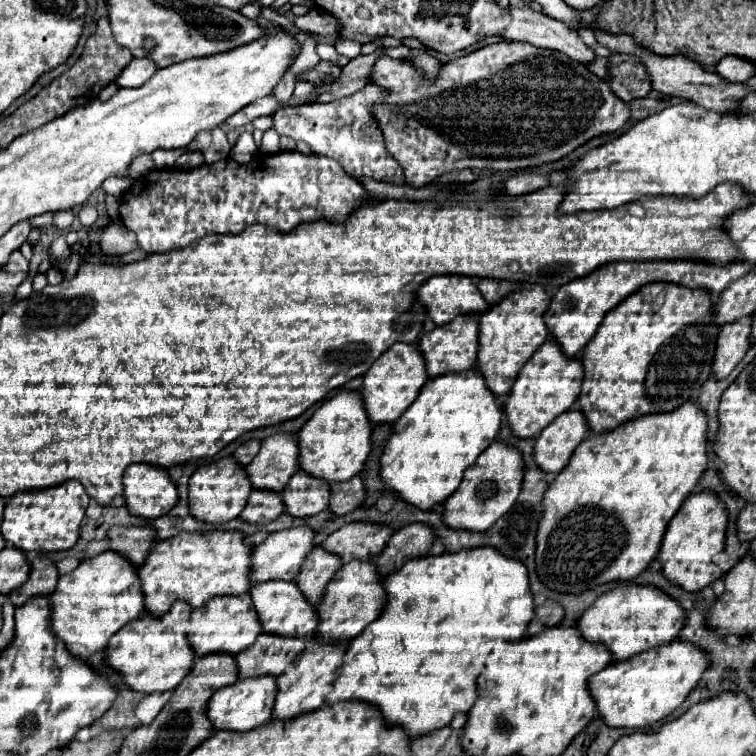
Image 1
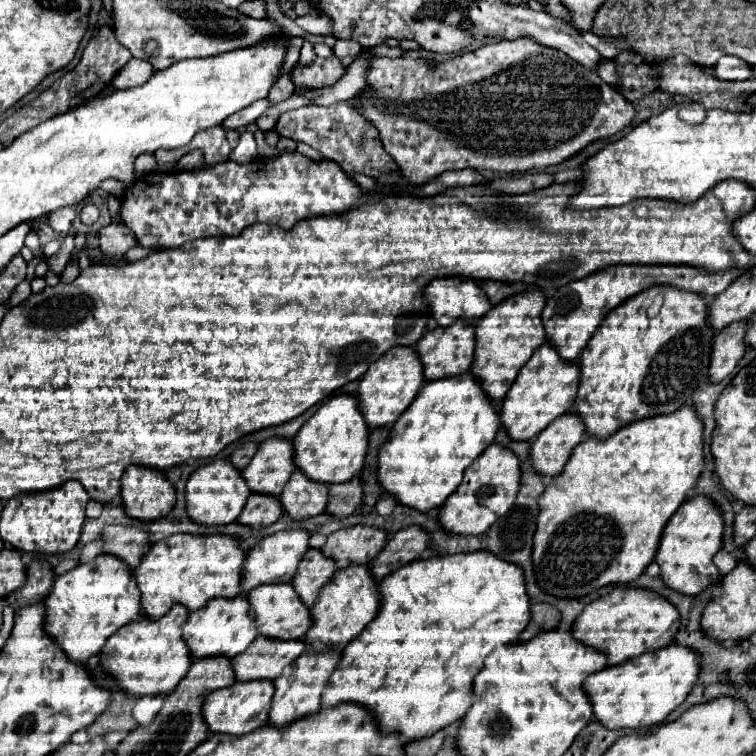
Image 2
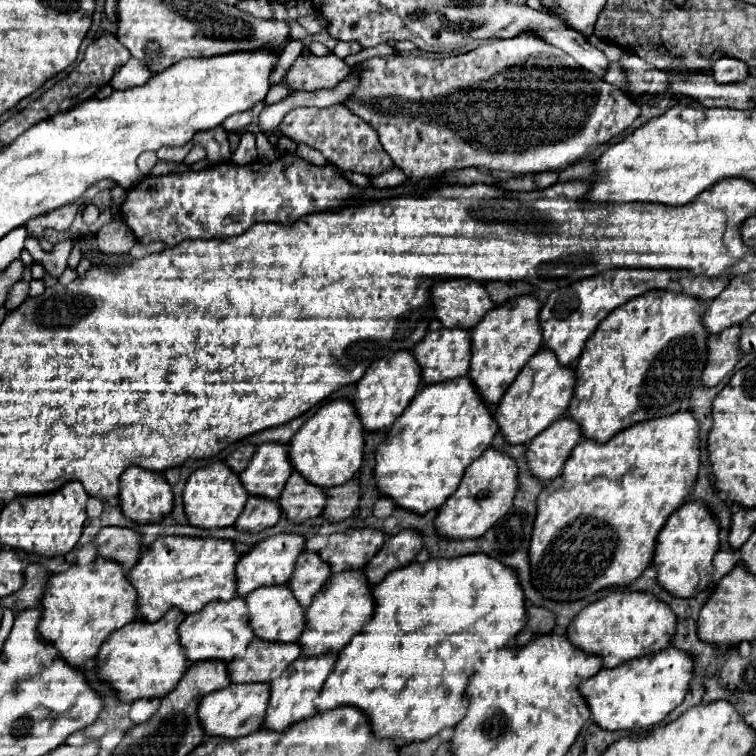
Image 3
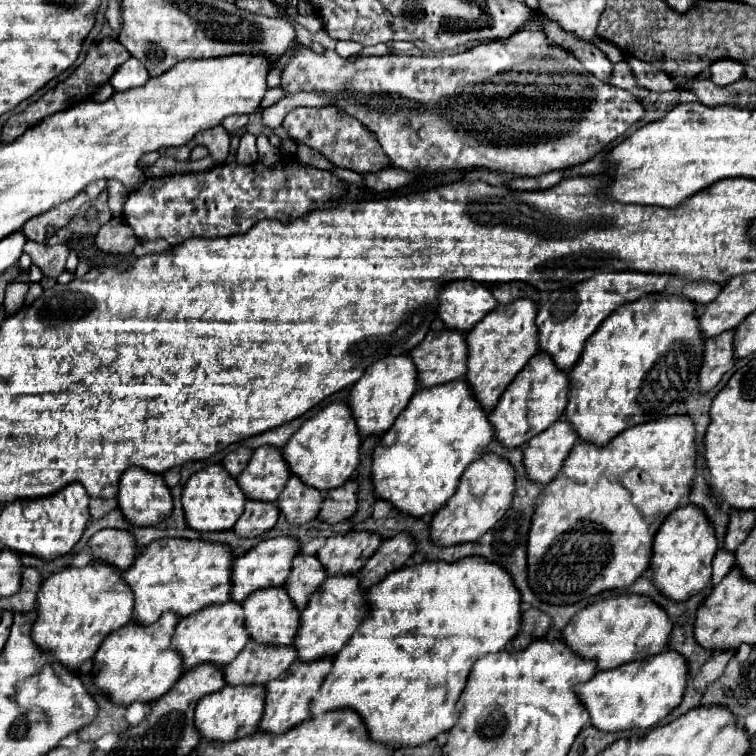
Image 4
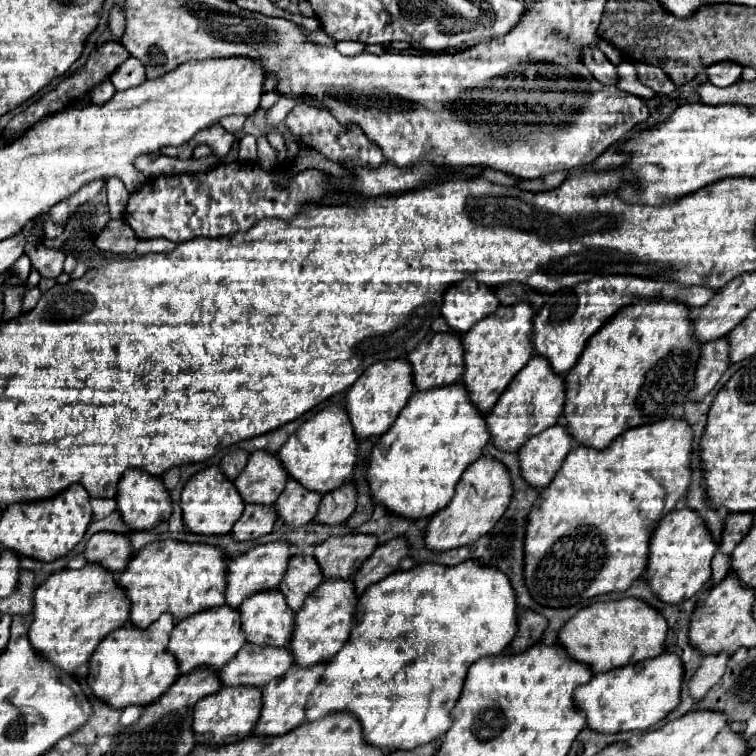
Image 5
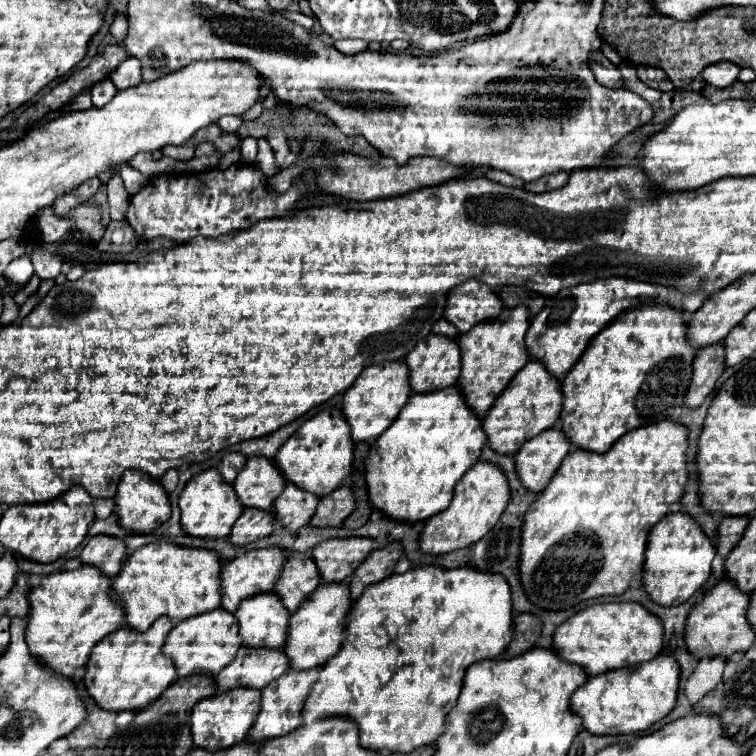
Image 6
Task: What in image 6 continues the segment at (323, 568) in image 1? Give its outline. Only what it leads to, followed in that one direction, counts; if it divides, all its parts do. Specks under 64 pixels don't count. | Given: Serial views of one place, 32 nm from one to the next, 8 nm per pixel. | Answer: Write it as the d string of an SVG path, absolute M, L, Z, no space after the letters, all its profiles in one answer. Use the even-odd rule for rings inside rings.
M290 556L288 564L284 564L284 576L280 576L280 584L276 584L274 590L282 596L284 606L296 612L308 594L316 590L316 584L320 584L316 562L310 556Z

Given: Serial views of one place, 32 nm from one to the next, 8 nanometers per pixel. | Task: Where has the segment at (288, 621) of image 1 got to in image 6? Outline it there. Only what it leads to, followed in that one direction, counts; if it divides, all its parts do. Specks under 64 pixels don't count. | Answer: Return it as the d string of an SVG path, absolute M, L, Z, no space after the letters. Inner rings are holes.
M260 592L240 602L236 618L244 646L284 648L288 638L288 620L292 612L284 608L276 592Z

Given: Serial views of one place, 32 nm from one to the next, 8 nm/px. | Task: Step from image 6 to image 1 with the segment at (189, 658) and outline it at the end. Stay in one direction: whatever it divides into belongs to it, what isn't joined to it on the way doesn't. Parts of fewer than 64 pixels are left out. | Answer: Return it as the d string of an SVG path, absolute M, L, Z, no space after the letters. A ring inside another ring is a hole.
M250 594L216 596L216 598L208 600L204 606L192 610L192 620L190 620L190 628L188 628L188 640L198 656L214 654L214 652L228 652L228 654L236 656L244 648L252 646L260 634L262 634L262 624L256 616Z

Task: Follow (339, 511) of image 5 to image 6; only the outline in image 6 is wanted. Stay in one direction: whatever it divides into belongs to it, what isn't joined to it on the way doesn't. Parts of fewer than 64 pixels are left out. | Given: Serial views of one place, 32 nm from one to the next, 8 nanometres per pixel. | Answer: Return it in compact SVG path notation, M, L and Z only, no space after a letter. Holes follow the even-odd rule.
M342 486L336 492L322 496L316 516L312 516L312 526L340 526L356 508L354 492L350 486Z

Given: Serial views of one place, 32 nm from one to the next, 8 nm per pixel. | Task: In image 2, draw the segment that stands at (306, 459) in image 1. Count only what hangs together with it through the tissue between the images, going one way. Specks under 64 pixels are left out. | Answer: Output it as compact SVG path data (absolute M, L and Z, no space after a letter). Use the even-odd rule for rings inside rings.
M338 394L324 402L314 416L294 436L294 462L312 480L326 484L348 482L362 470L368 452L368 424L360 410L358 398L352 394Z

